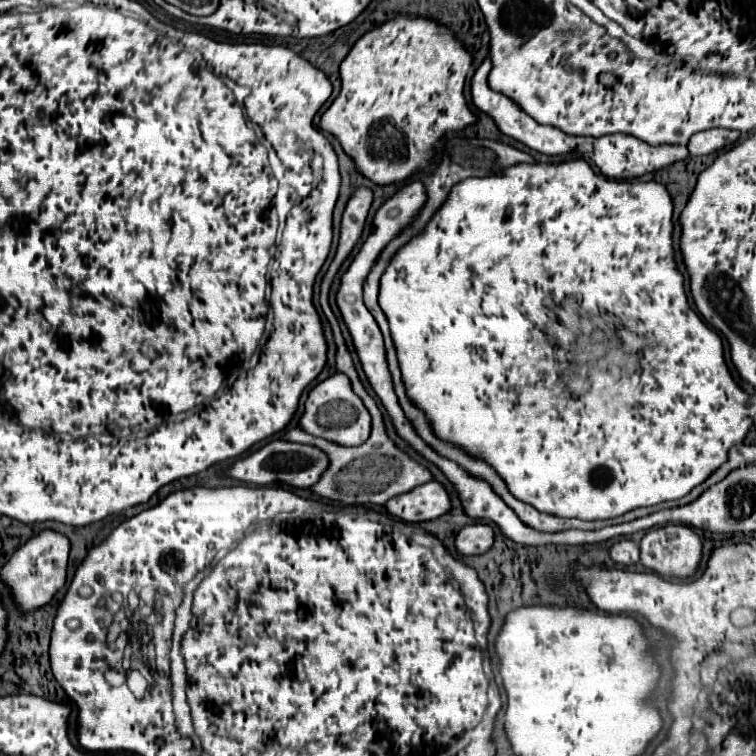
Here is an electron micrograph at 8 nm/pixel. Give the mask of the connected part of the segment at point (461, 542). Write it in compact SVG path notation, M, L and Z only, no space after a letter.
M471 524L465 526L455 540L455 546L461 554L485 554L495 542L495 532L489 524Z

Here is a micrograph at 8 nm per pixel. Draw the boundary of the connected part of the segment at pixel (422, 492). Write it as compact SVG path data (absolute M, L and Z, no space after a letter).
M431 480L407 494L395 496L385 506L389 514L405 522L425 522L447 514L451 510L451 496L441 482Z

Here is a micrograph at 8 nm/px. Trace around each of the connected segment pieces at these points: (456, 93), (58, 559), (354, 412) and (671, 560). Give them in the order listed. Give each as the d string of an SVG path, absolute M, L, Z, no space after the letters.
M397 14L381 26L363 34L345 60L341 62L341 92L321 116L319 128L333 134L345 154L355 162L361 176L373 184L387 186L411 178L417 170L431 166L435 146L447 132L463 130L477 124L477 116L469 110L463 96L465 82L473 70L473 54L457 38L457 34L435 18Z
M43 530L41 534L27 540L27 544L21 546L1 568L3 582L11 588L15 602L21 606L21 610L35 610L39 606L45 606L55 596L55 592L65 586L69 552L71 542L67 536L55 530Z
M337 372L311 388L305 402L301 428L313 436L321 436L345 446L359 446L371 434L371 414L367 412L363 400L353 392L351 380L343 372Z
M667 524L661 528L649 530L643 536L639 548L641 548L641 562L649 570L653 570L665 578L673 578L673 576L687 578L697 570L699 560L701 560L701 538L685 524Z

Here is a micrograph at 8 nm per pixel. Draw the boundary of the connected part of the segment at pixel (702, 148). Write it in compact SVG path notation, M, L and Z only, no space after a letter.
M705 130L705 132L697 132L689 140L687 148L693 156L705 156L725 146L731 146L737 138L739 138L737 130Z

